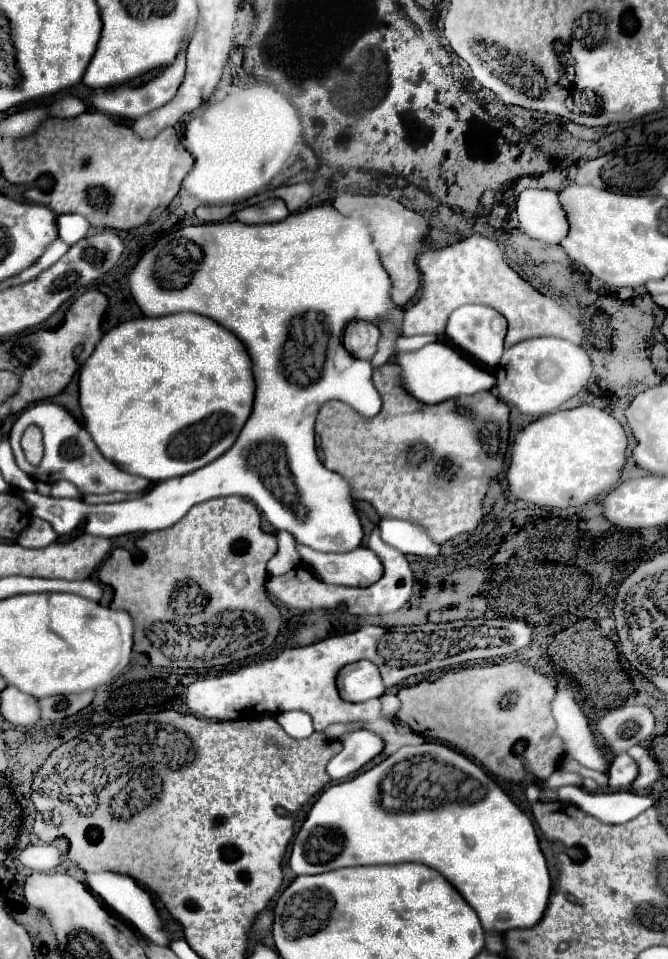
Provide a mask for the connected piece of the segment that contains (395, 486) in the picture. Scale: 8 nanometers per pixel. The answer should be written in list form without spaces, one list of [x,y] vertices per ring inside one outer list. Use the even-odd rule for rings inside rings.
[[[393,361],[381,365],[373,371],[373,383],[375,383],[375,387],[377,387],[377,391],[383,399],[383,409],[377,417],[365,419],[357,411],[353,411],[347,403],[341,403],[341,401],[335,401],[335,413],[319,413],[317,415],[315,433],[321,437],[321,451],[325,455],[323,465],[329,471],[337,471],[347,481],[351,481],[355,499],[369,501],[375,507],[375,511],[379,513],[379,517],[395,517],[395,519],[403,519],[403,521],[415,521],[417,525],[425,525],[429,537],[435,543],[445,543],[445,541],[449,541],[449,539],[453,539],[461,533],[471,533],[483,517],[481,501],[487,493],[487,485],[489,485],[491,479],[497,477],[497,471],[503,467],[503,457],[505,457],[507,439],[509,439],[509,407],[491,393],[479,393],[479,395],[473,395],[473,397],[457,397],[457,399],[451,399],[451,401],[445,401],[445,403],[439,403],[439,405],[423,405],[401,389],[401,385],[399,385],[399,367]]]

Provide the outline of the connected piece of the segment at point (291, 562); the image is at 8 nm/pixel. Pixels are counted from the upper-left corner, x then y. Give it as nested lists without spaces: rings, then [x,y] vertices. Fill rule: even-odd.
[[[281,531],[275,535],[277,537],[277,545],[279,545],[279,551],[269,559],[267,563],[267,573],[269,575],[283,575],[291,569],[295,569],[301,561],[299,561],[299,555],[295,551],[295,539],[289,537],[289,533]]]

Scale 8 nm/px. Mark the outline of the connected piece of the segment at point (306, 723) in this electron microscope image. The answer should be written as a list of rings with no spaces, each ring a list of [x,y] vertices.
[[[287,711],[287,713],[279,713],[277,723],[295,739],[303,739],[309,737],[315,729],[313,729],[313,721],[307,713],[303,711]]]

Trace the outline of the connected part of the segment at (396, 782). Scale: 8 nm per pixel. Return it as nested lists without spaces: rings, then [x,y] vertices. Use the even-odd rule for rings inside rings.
[[[425,741],[417,747],[401,747],[373,769],[325,789],[295,835],[289,859],[297,875],[317,875],[341,867],[381,863],[423,863],[443,873],[475,909],[485,931],[505,933],[517,927],[533,927],[543,917],[551,895],[547,863],[531,819],[479,765],[441,742]],[[389,769],[389,795],[379,803],[379,783]]]

